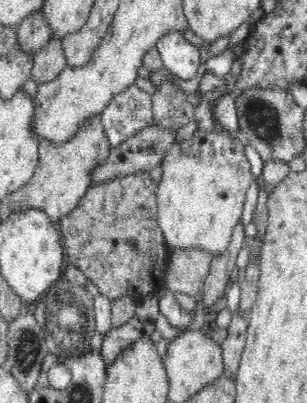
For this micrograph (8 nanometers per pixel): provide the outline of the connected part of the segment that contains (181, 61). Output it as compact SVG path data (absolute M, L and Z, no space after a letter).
M169 31L168 34L160 38L154 49L161 56L163 66L172 74L175 74L178 80L190 80L194 76L197 76L199 70L202 68L198 47L184 38L184 34L181 31Z

